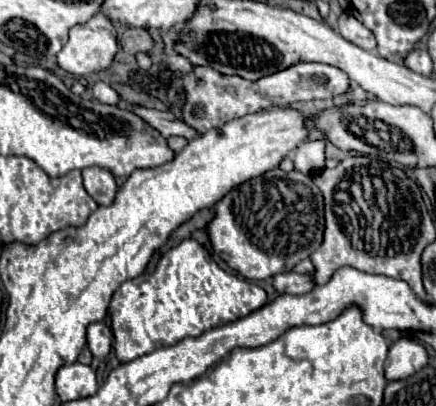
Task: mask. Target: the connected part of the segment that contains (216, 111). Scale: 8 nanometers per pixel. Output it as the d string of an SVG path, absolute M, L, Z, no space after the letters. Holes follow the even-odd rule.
M300 61L298 65L290 65L290 69L276 71L270 77L260 77L258 81L246 81L238 75L226 77L226 75L220 75L216 69L210 69L208 65L194 65L190 71L184 71L180 79L184 87L182 119L198 135L210 131L212 127L220 127L236 117L242 117L266 107L282 107L282 105L292 105L298 101L312 101L312 99L332 99L336 95L342 95L350 85L348 75L342 73L338 67L308 63L308 61ZM194 105L202 105L206 109L204 119L196 119L190 113Z

